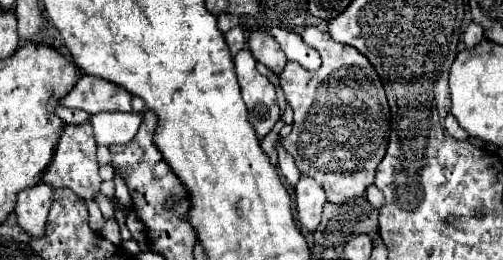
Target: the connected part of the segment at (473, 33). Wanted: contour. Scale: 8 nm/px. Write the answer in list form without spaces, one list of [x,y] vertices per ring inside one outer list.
[[[474,21],[464,31],[464,43],[466,43],[466,47],[478,45],[482,41],[482,37],[484,37],[484,29],[482,29],[482,25],[478,25]]]

